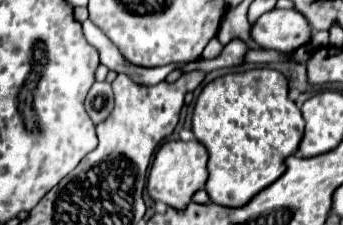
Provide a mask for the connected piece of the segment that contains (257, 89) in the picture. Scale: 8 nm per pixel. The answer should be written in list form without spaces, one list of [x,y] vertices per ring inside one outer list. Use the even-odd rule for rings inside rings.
[[[269,68],[227,74],[209,82],[199,94],[193,110],[193,132],[209,152],[209,180],[205,190],[211,202],[227,208],[245,206],[259,190],[267,188],[285,172],[285,158],[295,154],[305,130],[305,120],[295,102],[287,96],[287,80],[281,72]]]

